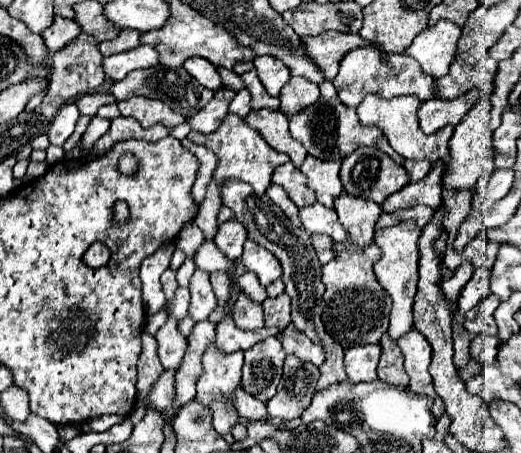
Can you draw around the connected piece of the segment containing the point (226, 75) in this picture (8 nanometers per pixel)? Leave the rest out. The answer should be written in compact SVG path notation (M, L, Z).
M221 68L219 74L221 74L221 80L223 80L223 86L225 86L225 88L231 88L231 90L235 90L235 92L239 92L239 90L245 88L245 84L241 84L241 78L239 78L233 70Z

